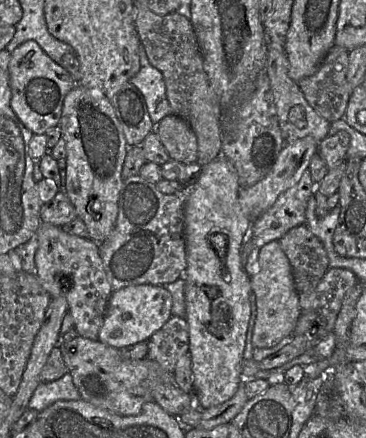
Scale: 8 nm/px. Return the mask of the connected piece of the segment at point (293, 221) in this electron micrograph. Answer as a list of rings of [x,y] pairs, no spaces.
[[[307,169],[295,186],[282,193],[275,203],[253,222],[250,228],[253,250],[244,266],[250,277],[258,270],[259,253],[265,244],[279,241],[294,227],[306,225],[306,209],[315,186]]]

